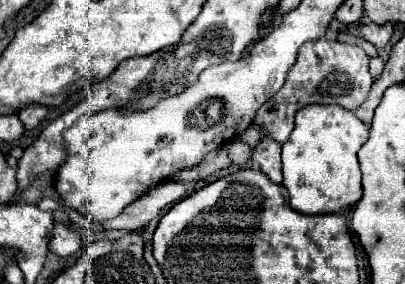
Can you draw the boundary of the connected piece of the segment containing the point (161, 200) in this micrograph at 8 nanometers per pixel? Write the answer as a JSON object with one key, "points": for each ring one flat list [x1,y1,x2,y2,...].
{"points":[[163,183,155,187,147,197,125,207,115,219,107,219,97,225,101,225,103,229,119,229,119,231,143,229,165,205,187,197,191,191,193,191,193,183,185,183,185,185,183,183]]}

